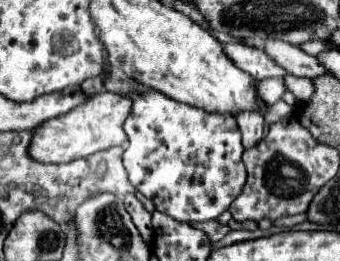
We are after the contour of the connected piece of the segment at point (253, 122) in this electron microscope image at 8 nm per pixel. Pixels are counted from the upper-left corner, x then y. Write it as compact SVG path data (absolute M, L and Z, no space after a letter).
M239 113L237 125L243 133L243 147L255 145L263 137L263 113Z

